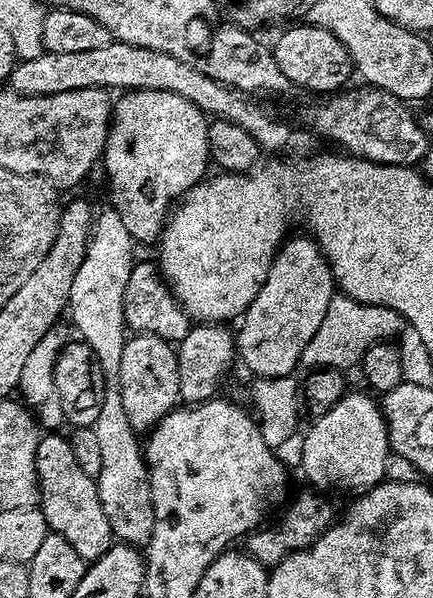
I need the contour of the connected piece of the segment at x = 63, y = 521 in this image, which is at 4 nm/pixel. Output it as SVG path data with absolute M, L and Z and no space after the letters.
M47 434L40 439L36 452L36 472L39 475L41 511L50 531L61 534L85 561L96 560L113 543L109 520L98 497L96 481L73 458L70 439L66 435Z

